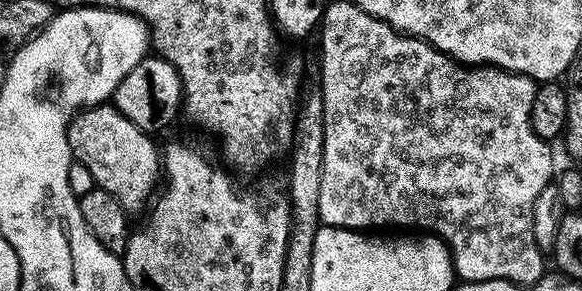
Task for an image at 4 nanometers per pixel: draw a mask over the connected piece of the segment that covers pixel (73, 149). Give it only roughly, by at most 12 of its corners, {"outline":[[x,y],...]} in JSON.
{"outline":[[112,104],[82,110],[69,150],[126,212],[163,174],[159,146]]}

